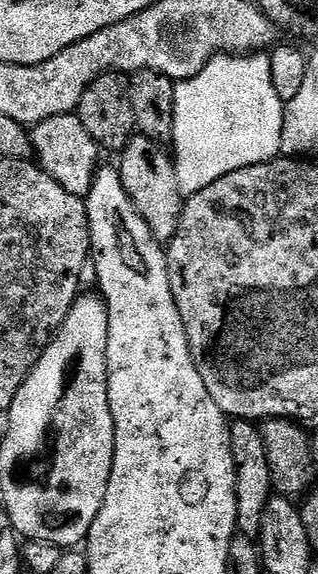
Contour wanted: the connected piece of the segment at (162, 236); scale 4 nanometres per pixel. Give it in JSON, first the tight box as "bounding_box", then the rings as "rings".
{"bounding_box":[119,134,183,242],"rings":[[[144,134],[134,135],[129,145],[120,153],[119,171],[135,211],[147,222],[158,241],[168,242],[173,239],[181,224],[183,193],[177,181],[177,165],[168,151],[160,148],[158,141]]]}

